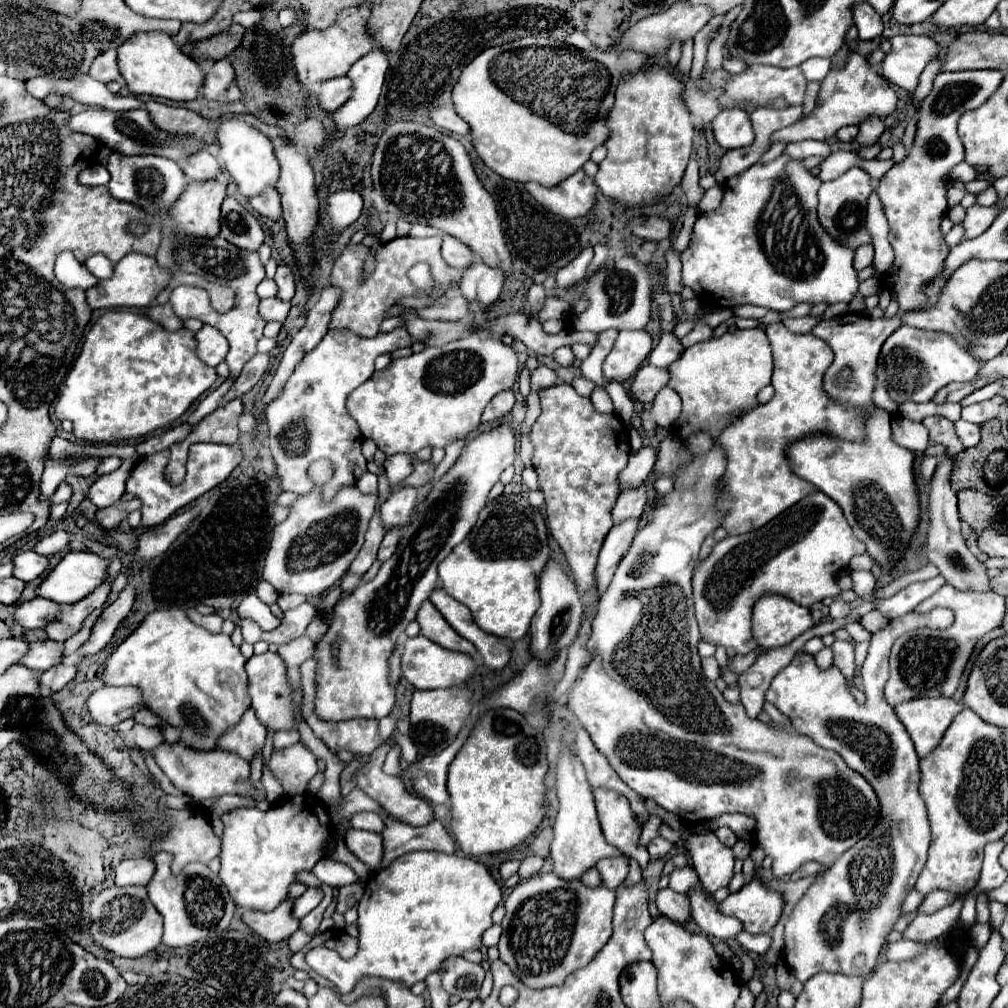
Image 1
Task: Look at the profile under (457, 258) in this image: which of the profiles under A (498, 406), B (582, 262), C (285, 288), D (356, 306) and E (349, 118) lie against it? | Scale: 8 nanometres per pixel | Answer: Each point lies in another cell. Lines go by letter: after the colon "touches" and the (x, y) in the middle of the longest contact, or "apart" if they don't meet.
A: apart
B: apart
C: apart
D: touches (444, 259)
E: apart

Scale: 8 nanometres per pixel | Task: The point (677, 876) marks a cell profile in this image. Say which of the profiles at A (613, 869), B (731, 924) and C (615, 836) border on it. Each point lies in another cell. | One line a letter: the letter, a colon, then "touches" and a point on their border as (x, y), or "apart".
A: apart
B: touches (694, 891)
C: apart

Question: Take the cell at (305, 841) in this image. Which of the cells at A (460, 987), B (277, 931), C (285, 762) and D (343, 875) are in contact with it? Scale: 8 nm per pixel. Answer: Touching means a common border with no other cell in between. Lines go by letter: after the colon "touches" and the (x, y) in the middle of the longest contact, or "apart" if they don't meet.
A: apart
B: touches (275, 907)
C: touches (294, 795)
D: touches (317, 863)

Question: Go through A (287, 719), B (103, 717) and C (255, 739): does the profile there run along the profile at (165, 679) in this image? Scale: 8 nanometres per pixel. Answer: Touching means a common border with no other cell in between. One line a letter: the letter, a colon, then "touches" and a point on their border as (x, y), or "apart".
A: touches (247, 683)
B: touches (129, 685)
C: touches (232, 727)

